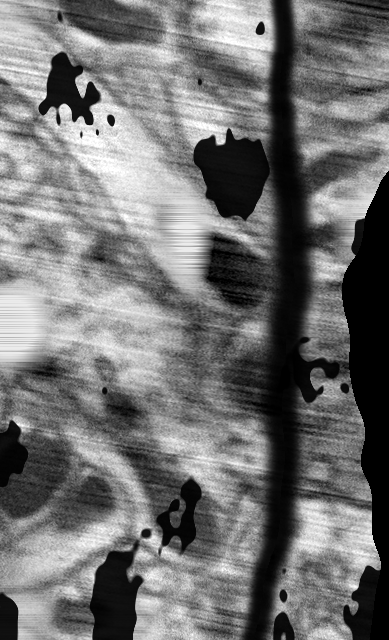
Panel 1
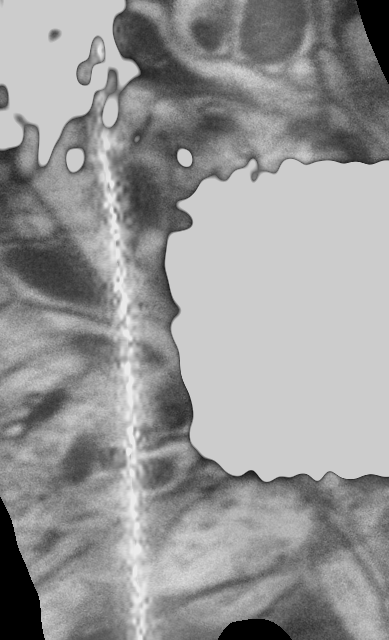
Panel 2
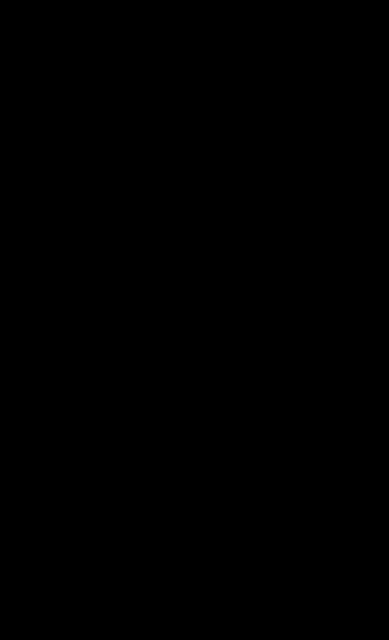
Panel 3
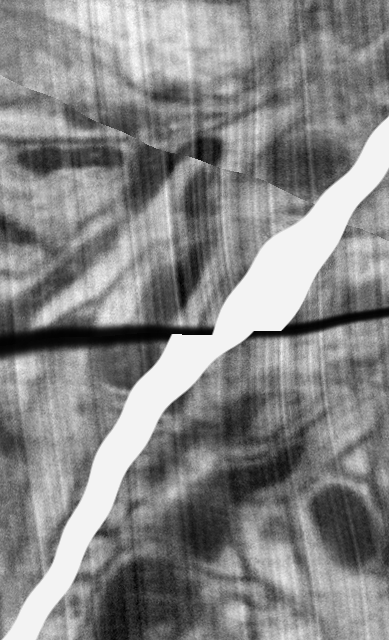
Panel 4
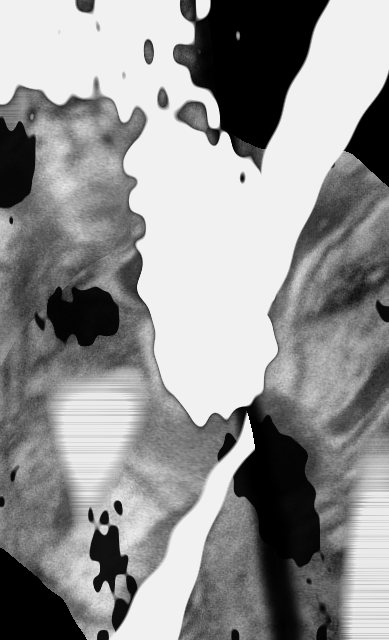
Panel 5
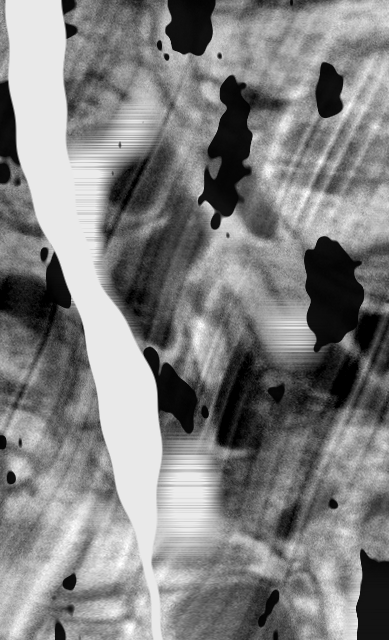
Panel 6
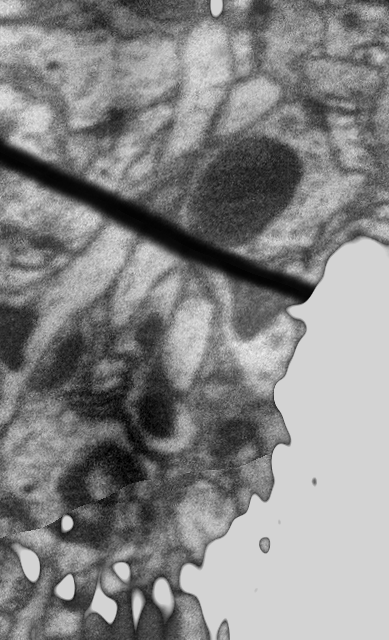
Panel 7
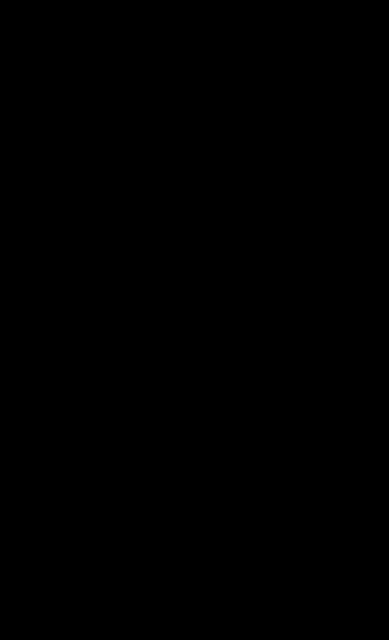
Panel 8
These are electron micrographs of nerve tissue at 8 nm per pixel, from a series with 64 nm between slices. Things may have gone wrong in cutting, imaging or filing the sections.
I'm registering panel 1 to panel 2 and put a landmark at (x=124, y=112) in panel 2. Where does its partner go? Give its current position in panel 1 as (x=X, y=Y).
(x=214, y=456)

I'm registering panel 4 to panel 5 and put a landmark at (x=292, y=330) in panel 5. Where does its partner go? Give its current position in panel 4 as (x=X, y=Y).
(x=67, y=250)

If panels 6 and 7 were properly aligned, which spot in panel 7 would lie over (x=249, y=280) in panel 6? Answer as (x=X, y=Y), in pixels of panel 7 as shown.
(x=152, y=257)

